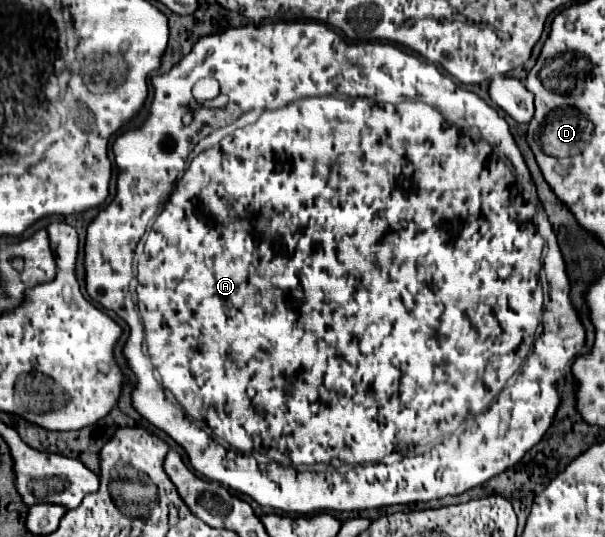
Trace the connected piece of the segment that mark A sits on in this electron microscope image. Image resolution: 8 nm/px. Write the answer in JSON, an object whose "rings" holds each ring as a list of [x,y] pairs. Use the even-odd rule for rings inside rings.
{"rings":[[[265,20],[264,24],[249,23],[242,28],[228,28],[226,32],[204,36],[198,40],[192,52],[180,60],[176,68],[172,68],[168,74],[154,76],[152,86],[154,100],[144,126],[120,134],[114,142],[114,156],[118,164],[116,196],[88,226],[84,246],[86,288],[92,300],[100,302],[104,308],[114,310],[126,322],[130,320],[130,338],[124,346],[124,354],[138,380],[136,390],[132,392],[132,404],[150,424],[164,430],[186,450],[194,470],[212,482],[220,482],[236,492],[250,496],[260,506],[288,514],[368,510],[418,500],[428,502],[448,494],[462,494],[514,466],[534,444],[540,442],[558,408],[556,382],[562,378],[564,370],[570,368],[574,356],[578,356],[584,346],[584,330],[580,330],[584,326],[580,324],[578,314],[570,304],[570,282],[558,244],[549,240],[547,254],[544,260],[540,258],[544,240],[536,232],[536,208],[530,200],[524,200],[524,192],[518,182],[518,174],[526,172],[526,164],[510,134],[509,125],[494,108],[490,108],[474,92],[456,86],[434,64],[418,56],[406,54],[392,44],[348,42],[334,30],[326,28],[326,24],[309,21]],[[206,76],[218,82],[226,82],[226,110],[204,112],[208,118],[222,122],[205,122],[196,113],[192,122],[186,125],[182,118],[188,112],[188,104],[192,100],[192,86],[196,80]],[[230,122],[254,124],[228,134],[226,124]],[[222,128],[224,136],[219,136],[220,142],[188,162],[196,142],[204,134]],[[152,218],[154,224],[136,268],[136,312],[130,292],[130,282],[134,278],[134,248]],[[222,254],[222,262],[208,264],[210,258],[218,258]],[[542,262],[550,288],[548,304],[544,304],[544,294],[538,280]],[[540,320],[552,324],[542,324],[542,334],[534,338]],[[145,336],[150,358],[143,350]],[[152,366],[160,372],[162,384],[156,382]],[[512,376],[514,384],[508,382]],[[164,388],[172,390],[178,404],[166,400]]]}

